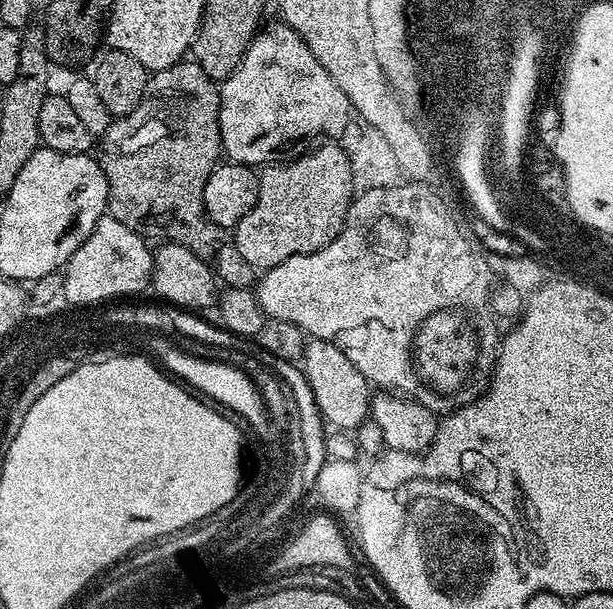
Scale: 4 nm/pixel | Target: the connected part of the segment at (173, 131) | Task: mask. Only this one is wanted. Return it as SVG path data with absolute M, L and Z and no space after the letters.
M181 60L174 66L153 71L147 77L146 94L140 104L136 104L132 112L115 117L106 133L101 135L102 151L97 151L96 157L108 180L106 208L109 217L120 220L120 224L147 239L169 240L196 252L227 287L244 290L255 285L255 268L240 256L231 231L213 222L204 208L204 184L208 184L208 176L224 154L218 115L219 87L219 83L209 78L204 68L193 60Z

